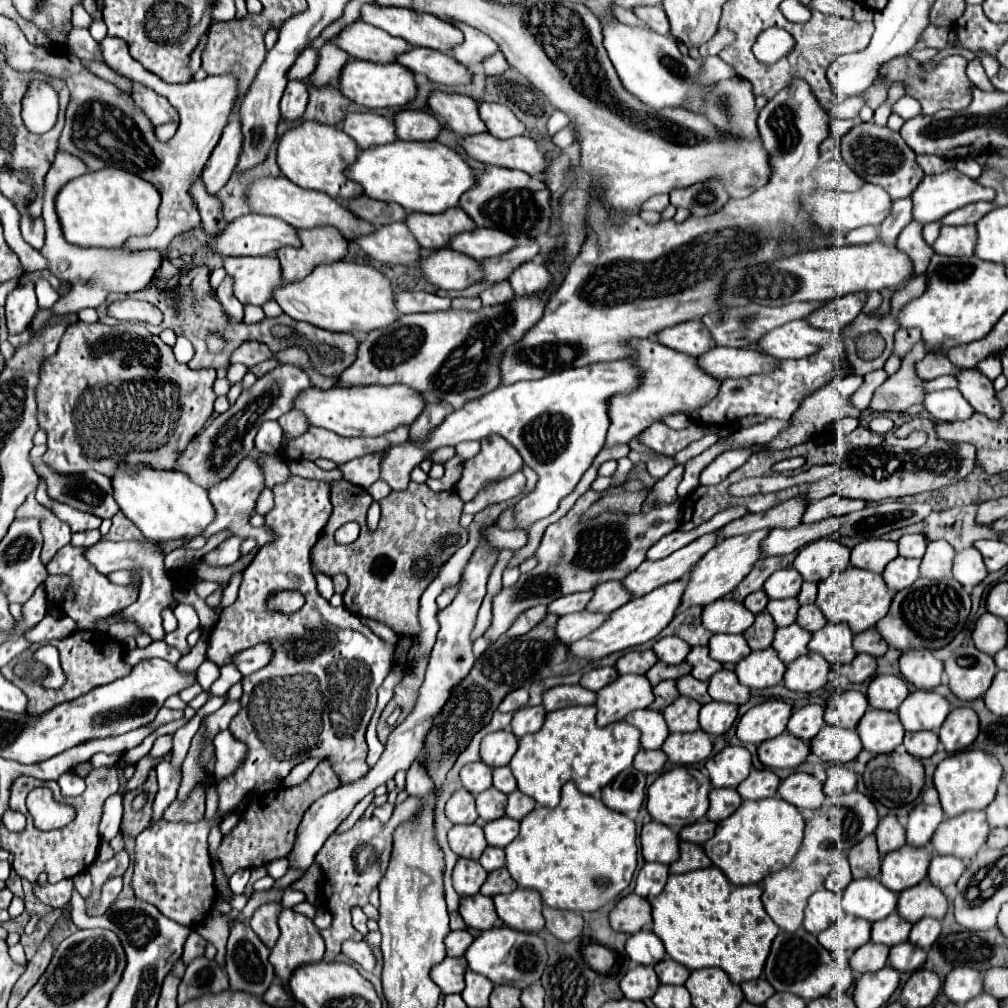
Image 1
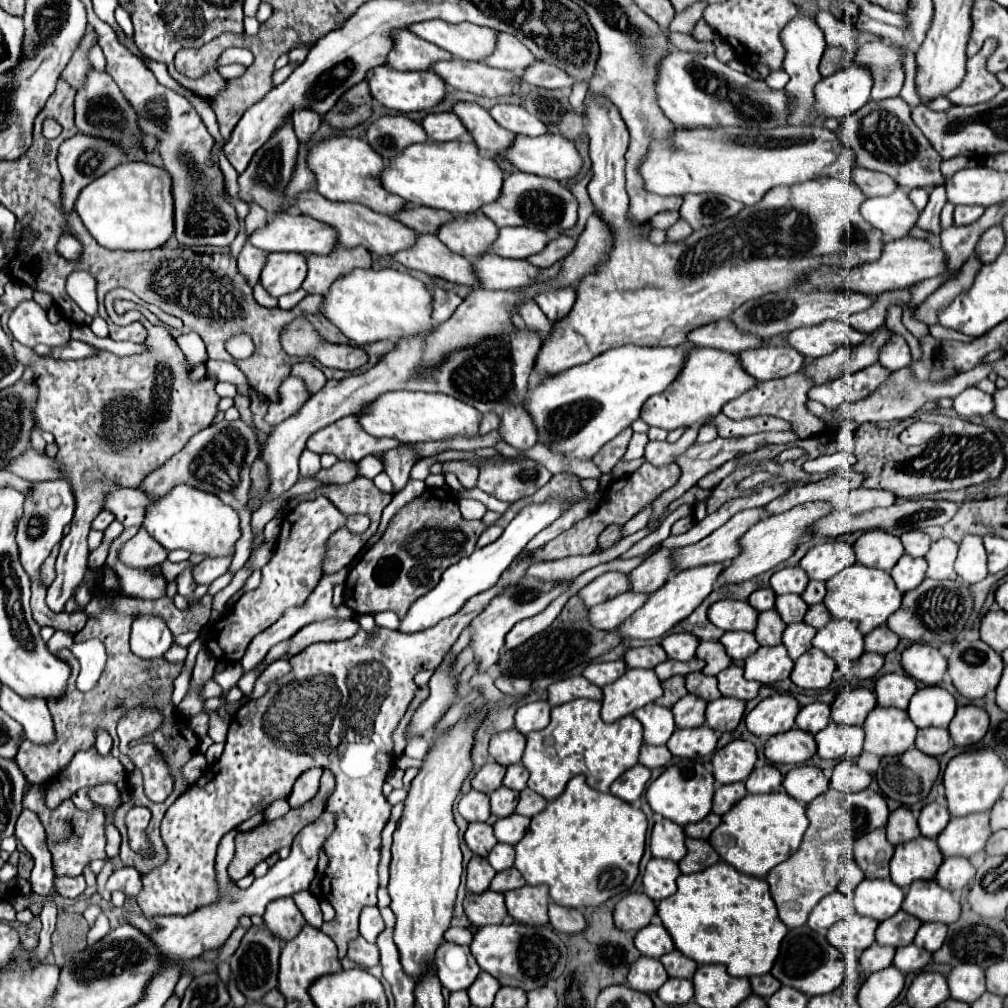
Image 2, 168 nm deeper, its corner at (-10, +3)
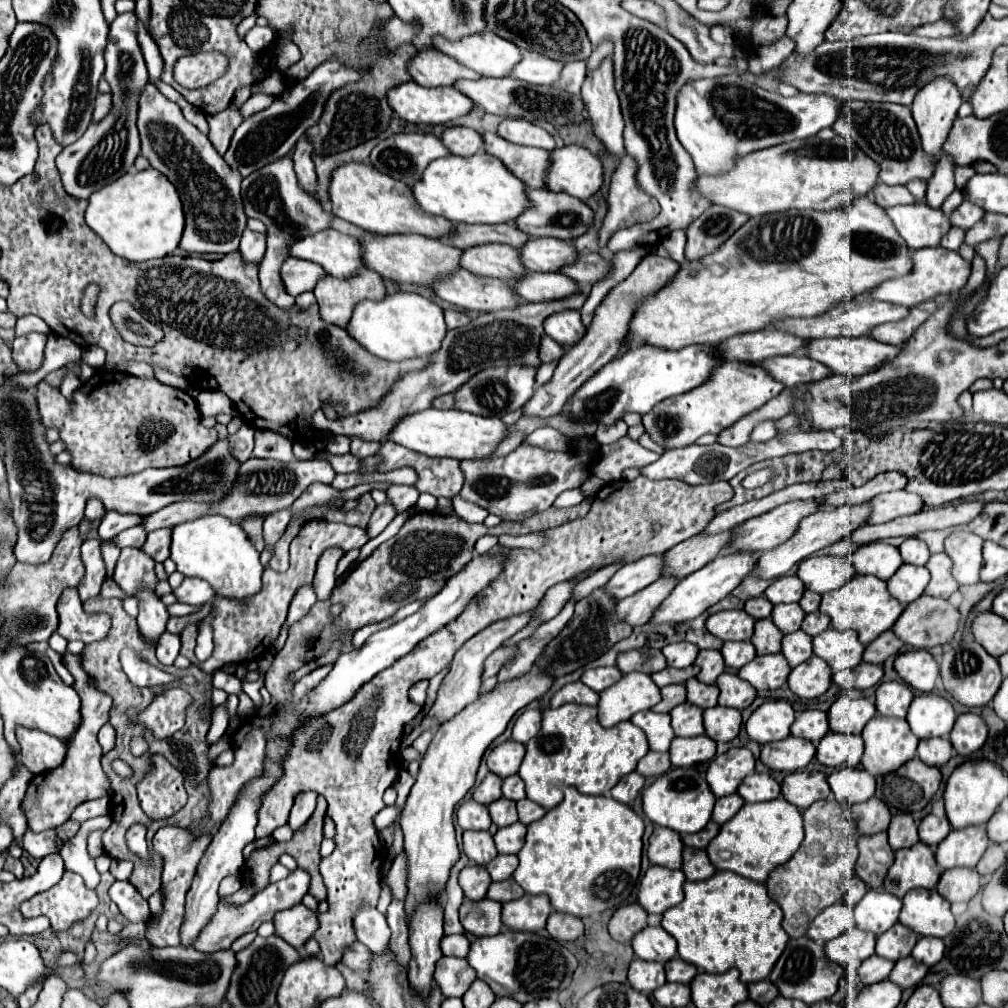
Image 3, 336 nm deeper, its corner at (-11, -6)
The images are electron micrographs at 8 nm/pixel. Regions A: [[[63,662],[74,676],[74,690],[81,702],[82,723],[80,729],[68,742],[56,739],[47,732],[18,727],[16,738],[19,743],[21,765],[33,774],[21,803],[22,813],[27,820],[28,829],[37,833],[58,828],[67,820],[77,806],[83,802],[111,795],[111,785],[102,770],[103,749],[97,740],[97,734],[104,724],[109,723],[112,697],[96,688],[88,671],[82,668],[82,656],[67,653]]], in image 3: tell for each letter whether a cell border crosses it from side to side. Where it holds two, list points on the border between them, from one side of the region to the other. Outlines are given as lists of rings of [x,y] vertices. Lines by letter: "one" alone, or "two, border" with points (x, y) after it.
A: two, border (68, 742), (65, 759), (59, 766), (33, 776)

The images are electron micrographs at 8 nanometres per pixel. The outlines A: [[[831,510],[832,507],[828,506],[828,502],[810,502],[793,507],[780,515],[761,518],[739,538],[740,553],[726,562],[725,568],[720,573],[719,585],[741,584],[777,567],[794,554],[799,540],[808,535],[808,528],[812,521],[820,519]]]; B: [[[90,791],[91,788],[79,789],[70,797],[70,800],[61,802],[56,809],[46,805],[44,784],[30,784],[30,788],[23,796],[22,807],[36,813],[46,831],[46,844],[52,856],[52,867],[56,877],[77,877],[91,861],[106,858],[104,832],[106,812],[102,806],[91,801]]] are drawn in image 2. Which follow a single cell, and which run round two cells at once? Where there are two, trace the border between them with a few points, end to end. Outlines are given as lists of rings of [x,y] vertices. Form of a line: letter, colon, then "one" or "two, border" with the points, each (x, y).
A: one
B: two, border (69, 800), (86, 811), (90, 811), (94, 804)

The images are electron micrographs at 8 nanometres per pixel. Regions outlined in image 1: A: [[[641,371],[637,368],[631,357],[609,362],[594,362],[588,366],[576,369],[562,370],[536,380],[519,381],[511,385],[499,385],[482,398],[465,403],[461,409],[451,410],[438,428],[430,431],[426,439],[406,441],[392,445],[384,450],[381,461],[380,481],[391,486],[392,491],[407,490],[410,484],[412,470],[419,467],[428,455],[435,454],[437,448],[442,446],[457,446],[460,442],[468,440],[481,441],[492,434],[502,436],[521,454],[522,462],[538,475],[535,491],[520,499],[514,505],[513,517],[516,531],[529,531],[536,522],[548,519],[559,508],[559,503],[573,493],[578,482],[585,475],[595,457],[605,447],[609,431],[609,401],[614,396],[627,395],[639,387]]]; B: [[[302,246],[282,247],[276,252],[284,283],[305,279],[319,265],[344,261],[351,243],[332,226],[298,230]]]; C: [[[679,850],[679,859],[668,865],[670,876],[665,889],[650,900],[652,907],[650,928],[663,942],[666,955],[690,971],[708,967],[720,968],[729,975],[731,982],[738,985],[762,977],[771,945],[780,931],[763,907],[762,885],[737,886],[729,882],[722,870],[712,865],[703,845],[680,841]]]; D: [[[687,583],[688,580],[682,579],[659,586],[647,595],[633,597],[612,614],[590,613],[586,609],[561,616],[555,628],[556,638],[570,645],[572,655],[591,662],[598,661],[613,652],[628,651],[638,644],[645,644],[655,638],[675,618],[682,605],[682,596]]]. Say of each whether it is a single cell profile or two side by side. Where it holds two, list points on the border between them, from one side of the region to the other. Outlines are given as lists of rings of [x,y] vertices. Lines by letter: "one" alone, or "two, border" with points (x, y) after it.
A: one
B: one
C: two, border (712, 865), (684, 873), (670, 874)
D: two, border (610, 614), (593, 631), (570, 645)

